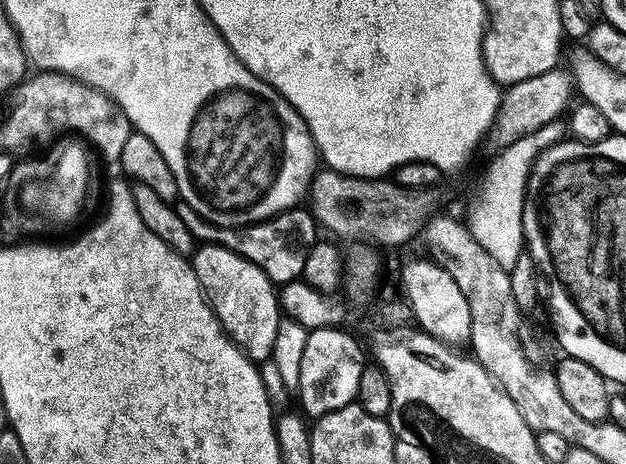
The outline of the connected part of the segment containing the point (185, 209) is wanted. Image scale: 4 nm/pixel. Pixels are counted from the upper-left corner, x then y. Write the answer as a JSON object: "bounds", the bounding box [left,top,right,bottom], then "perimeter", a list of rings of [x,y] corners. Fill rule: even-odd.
{"bounds":[178,204,317,287],"perimeter":[[[180,204],[178,210],[181,220],[184,221],[185,227],[189,227],[196,242],[223,245],[227,249],[232,249],[234,253],[240,253],[279,287],[302,278],[305,259],[309,259],[309,251],[315,246],[317,240],[315,234],[317,222],[303,207],[284,209],[282,213],[276,213],[266,221],[252,221],[251,224],[239,228],[215,225],[201,215],[197,215],[197,211],[193,211],[193,207],[188,205]]]}

